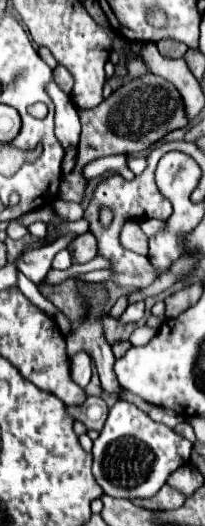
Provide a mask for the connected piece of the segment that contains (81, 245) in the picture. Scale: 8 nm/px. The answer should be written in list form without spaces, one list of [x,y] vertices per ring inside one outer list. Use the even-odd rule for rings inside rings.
[[[78,235],[70,245],[68,251],[72,253],[72,261],[74,263],[88,263],[90,259],[96,257],[96,239],[94,235]]]

